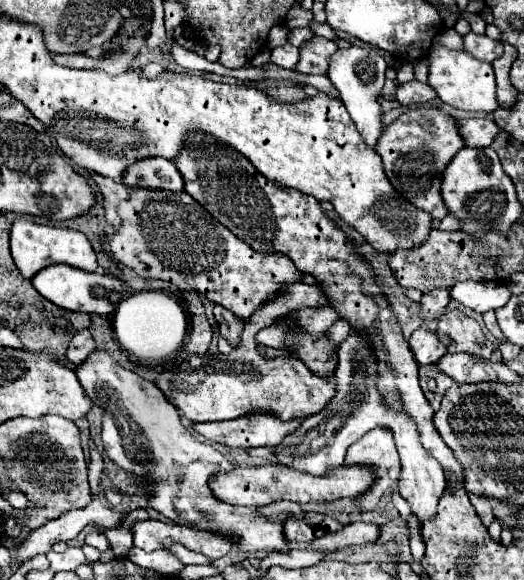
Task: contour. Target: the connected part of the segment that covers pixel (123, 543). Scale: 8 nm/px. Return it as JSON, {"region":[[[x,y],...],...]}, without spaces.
{"region":[[[133,509],[133,511],[125,513],[123,521],[117,527],[105,531],[105,537],[109,539],[115,557],[127,557],[127,553],[131,549],[131,539],[133,539],[133,531],[131,529],[133,529],[133,525],[137,521],[145,521],[145,519],[149,519],[145,509]]]}

